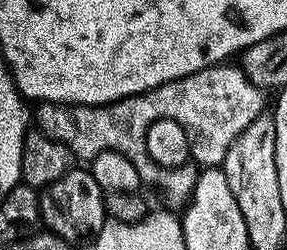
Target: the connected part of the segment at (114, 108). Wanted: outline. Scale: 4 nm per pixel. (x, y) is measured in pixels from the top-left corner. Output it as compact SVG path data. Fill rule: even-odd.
M226 63L206 67L189 77L178 78L177 81L169 81L156 89L147 90L144 95L125 97L116 103L96 107L41 103L34 108L33 119L38 130L53 137L53 141L61 141L61 145L68 147L76 160L89 161L102 151L125 153L125 157L136 165L146 186L159 187L171 204L181 207L188 202L195 188L198 166L220 166L233 141L257 116L264 114L262 88L253 85L240 66L231 66ZM161 119L175 120L185 130L191 159L197 161L198 166L188 163L185 166L163 167L149 156L145 136L149 126Z

